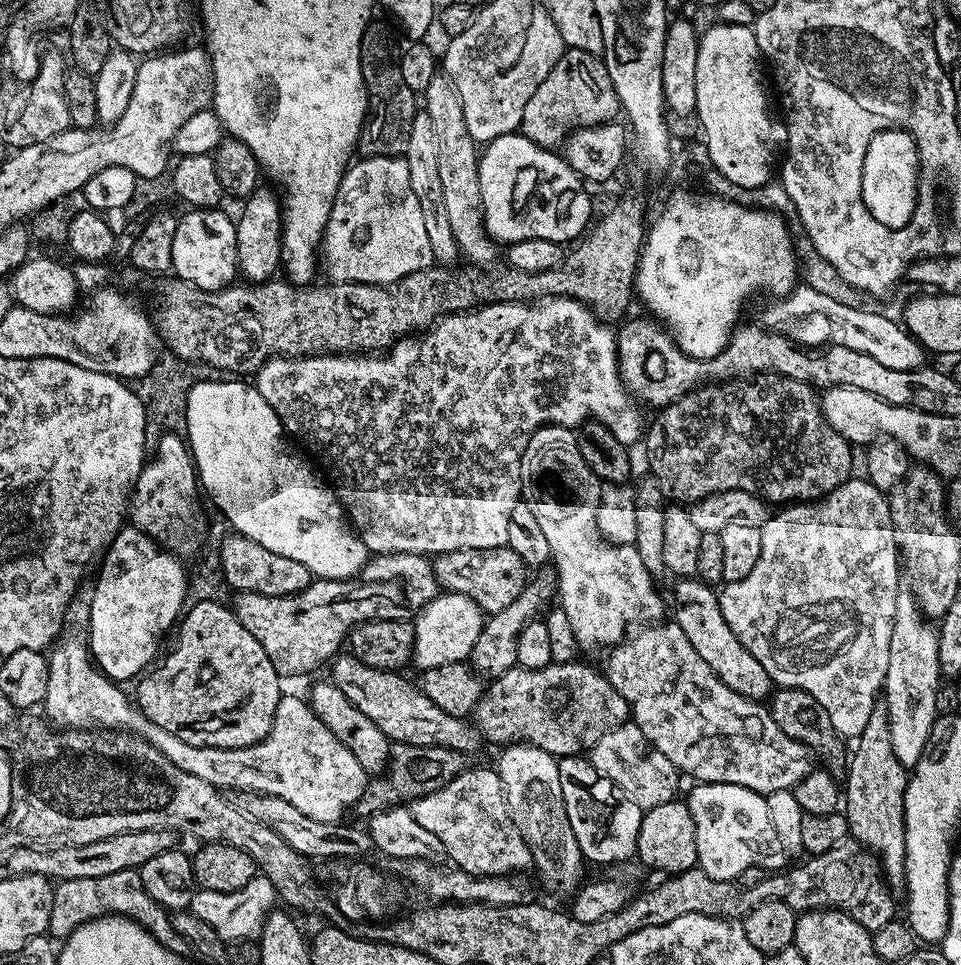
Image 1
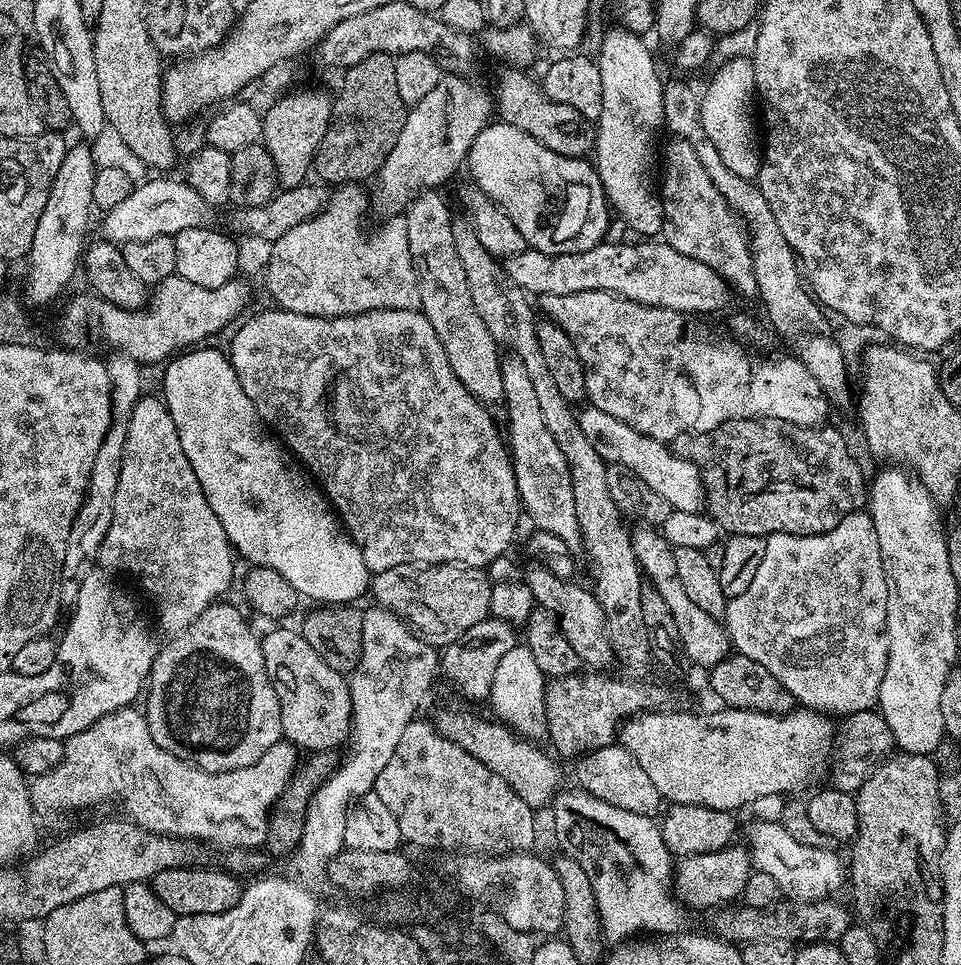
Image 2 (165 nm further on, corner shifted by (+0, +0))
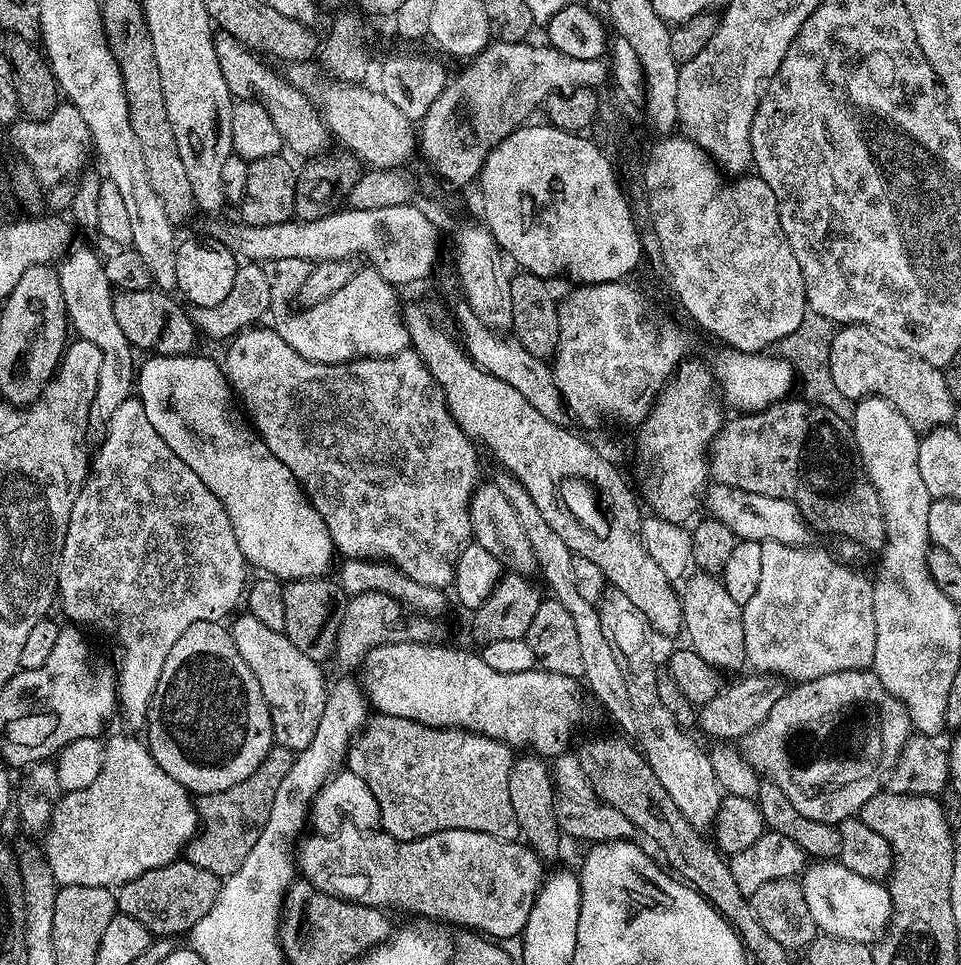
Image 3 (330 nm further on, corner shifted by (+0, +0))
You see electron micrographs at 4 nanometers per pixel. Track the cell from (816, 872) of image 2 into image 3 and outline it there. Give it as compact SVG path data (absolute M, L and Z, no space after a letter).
M812 862L799 881L810 915L823 935L869 946L884 935L892 917L892 899L883 883L867 880L838 862Z

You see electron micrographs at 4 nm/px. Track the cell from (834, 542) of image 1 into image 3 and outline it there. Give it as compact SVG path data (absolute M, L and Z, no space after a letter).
M769 540L762 543L762 579L758 582L758 591L754 594L754 598L750 598L750 602L742 605L744 609L744 617L742 618L742 630L744 631L744 641L746 642L745 661L757 673L771 673L773 676L787 678L792 682L803 682L813 680L814 678L822 678L826 674L834 674L835 672L845 672L846 670L854 670L862 668L871 669L872 659L874 658L874 642L876 641L876 627L874 626L874 587L871 579L867 580L860 572L855 572L855 567L849 566L847 563L841 562L839 559L827 556L824 552L819 552L813 546L793 546L783 544L782 542L770 542Z

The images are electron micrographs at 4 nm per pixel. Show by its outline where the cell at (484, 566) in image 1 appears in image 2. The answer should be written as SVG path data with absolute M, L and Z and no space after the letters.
M456 562L423 566L403 563L402 566L394 566L390 570L375 573L369 581L369 593L375 598L373 601L404 617L417 635L435 648L445 648L456 640L460 640L466 630L470 630L470 627L476 626L478 622L491 615L489 610L491 589L491 577L485 569L468 567Z

